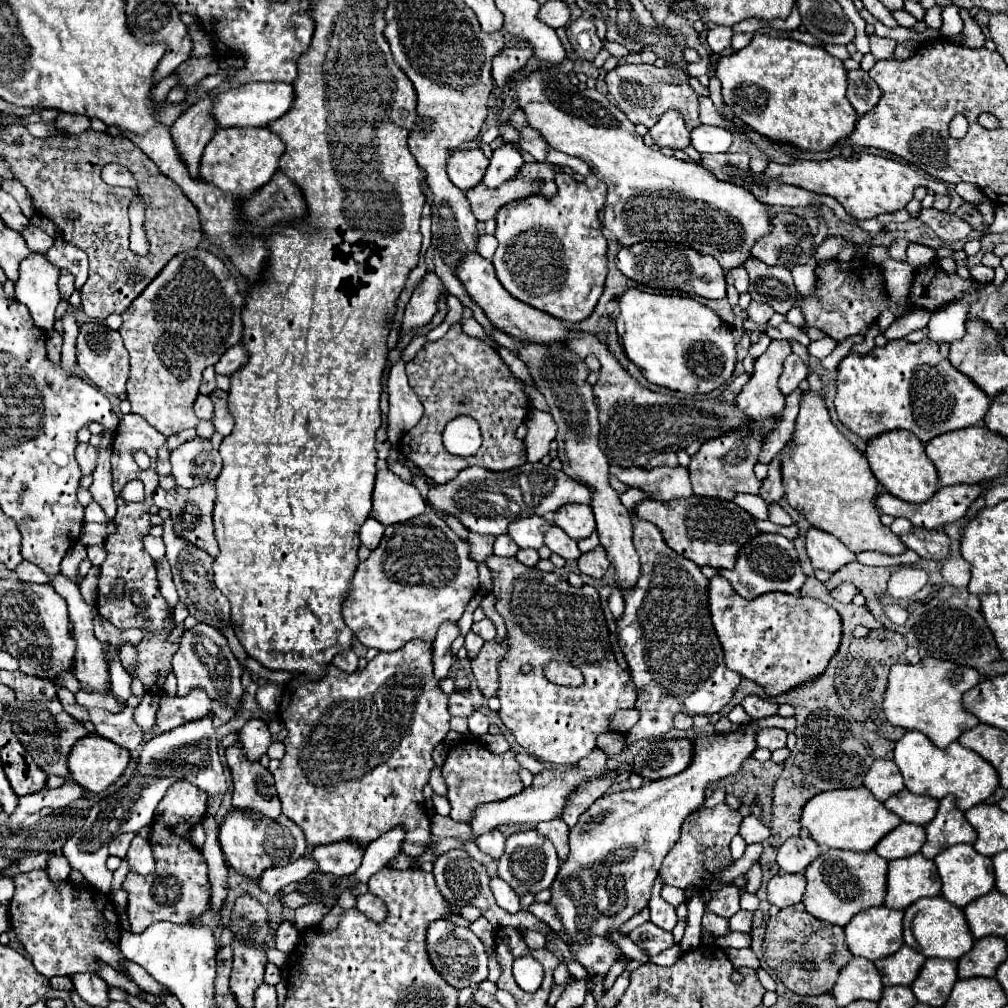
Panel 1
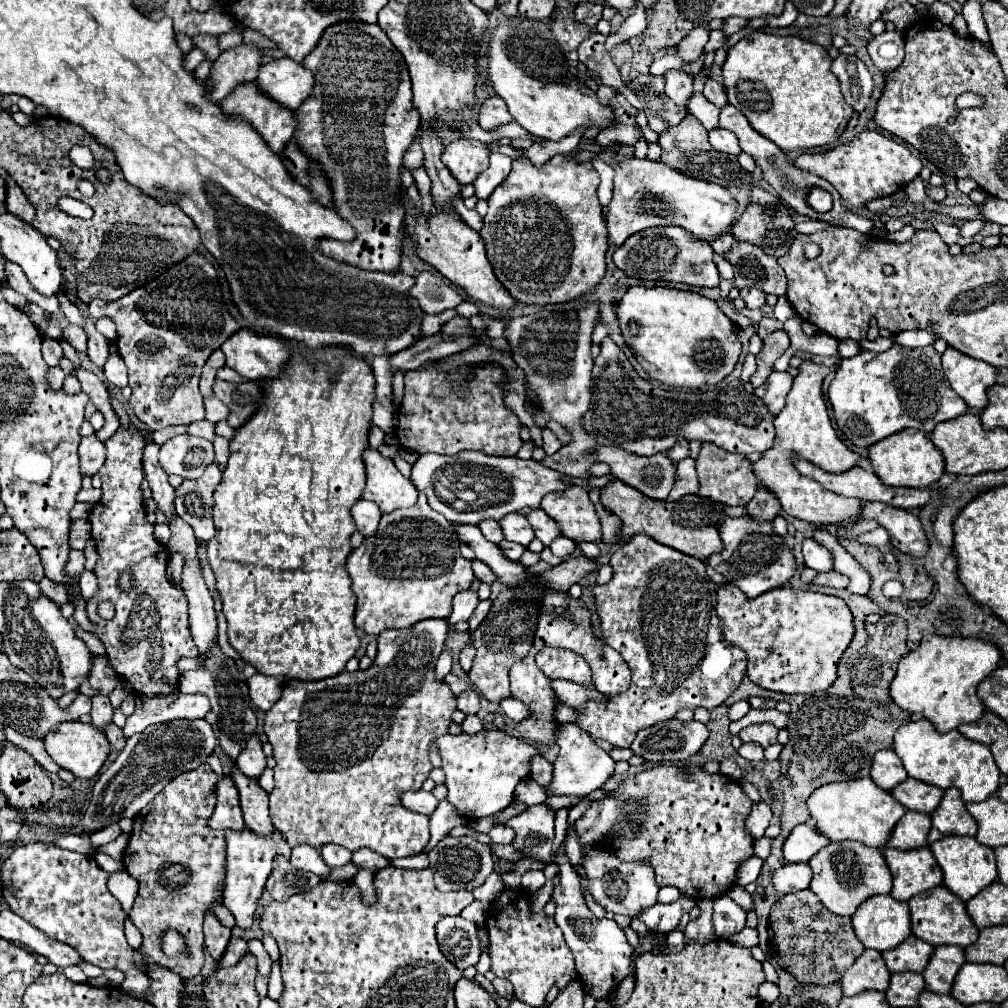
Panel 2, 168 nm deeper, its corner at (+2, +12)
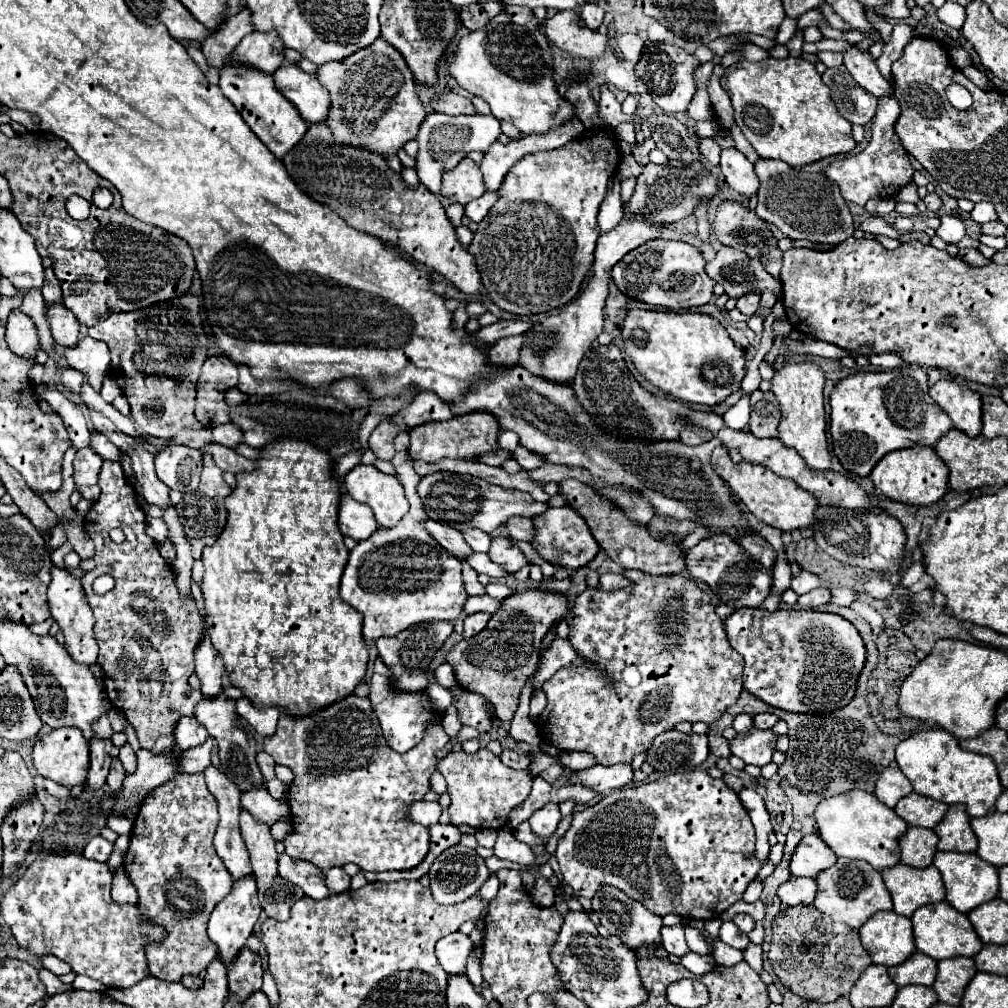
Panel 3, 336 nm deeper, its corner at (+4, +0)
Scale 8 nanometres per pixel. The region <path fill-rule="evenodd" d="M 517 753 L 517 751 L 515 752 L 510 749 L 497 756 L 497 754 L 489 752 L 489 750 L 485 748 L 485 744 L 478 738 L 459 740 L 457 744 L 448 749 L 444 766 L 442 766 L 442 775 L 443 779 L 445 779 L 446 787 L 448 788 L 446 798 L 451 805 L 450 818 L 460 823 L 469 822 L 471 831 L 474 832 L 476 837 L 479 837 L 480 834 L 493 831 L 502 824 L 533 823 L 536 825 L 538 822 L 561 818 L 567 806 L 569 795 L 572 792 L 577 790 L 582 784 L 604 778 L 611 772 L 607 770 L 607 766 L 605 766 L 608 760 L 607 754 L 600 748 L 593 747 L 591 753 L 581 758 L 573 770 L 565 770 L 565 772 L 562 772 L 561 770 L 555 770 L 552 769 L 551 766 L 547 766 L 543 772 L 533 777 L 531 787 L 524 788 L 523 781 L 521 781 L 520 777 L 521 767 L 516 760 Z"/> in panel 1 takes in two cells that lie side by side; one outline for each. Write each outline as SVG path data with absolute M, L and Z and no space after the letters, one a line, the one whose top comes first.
M478 738L459 740L452 748L449 748L444 766L442 766L442 775L443 779L445 779L446 787L448 788L446 798L451 805L450 818L460 823L469 822L474 815L475 809L482 806L482 804L506 800L506 798L521 793L522 790L524 790L524 784L520 777L521 767L516 760L517 753L517 751L515 752L510 749L497 756L497 754L489 752L489 750L485 748L485 744Z
M593 747L591 753L581 758L573 770L565 770L565 772L562 772L561 770L555 770L551 766L547 766L543 772L533 777L532 786L524 788L521 793L506 798L506 800L489 802L488 804L482 804L482 806L477 807L472 819L469 821L471 831L474 832L476 837L479 837L480 834L493 831L502 824L533 823L536 825L538 822L561 818L567 806L569 795L572 792L577 790L582 784L604 778L611 772L605 766L607 760L607 754L603 750Z

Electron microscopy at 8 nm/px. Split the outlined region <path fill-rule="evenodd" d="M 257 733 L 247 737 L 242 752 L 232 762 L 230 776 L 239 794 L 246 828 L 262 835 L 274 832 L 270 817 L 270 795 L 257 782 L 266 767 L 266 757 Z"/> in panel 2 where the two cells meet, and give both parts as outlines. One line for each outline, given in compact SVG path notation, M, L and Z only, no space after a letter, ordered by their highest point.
M257 733L249 735L242 752L234 760L237 768L253 779L258 779L266 767L266 757L261 745L262 743Z
M232 762L230 776L239 794L240 808L246 828L262 835L274 832L270 817L270 795L261 788L258 779L250 778Z

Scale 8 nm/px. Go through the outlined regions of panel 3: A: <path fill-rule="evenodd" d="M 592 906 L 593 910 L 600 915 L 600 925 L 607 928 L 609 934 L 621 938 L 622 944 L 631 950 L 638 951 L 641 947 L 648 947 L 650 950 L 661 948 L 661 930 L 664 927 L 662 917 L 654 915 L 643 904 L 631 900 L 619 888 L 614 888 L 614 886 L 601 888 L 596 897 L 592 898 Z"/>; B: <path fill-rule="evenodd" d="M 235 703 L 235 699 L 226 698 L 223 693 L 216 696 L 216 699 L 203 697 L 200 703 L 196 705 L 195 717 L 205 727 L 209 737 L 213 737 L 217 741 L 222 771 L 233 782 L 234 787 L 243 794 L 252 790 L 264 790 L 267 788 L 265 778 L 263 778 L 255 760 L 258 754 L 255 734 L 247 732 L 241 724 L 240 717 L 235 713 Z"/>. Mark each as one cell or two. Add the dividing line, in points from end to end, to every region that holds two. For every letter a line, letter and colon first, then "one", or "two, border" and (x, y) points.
A: one
B: one

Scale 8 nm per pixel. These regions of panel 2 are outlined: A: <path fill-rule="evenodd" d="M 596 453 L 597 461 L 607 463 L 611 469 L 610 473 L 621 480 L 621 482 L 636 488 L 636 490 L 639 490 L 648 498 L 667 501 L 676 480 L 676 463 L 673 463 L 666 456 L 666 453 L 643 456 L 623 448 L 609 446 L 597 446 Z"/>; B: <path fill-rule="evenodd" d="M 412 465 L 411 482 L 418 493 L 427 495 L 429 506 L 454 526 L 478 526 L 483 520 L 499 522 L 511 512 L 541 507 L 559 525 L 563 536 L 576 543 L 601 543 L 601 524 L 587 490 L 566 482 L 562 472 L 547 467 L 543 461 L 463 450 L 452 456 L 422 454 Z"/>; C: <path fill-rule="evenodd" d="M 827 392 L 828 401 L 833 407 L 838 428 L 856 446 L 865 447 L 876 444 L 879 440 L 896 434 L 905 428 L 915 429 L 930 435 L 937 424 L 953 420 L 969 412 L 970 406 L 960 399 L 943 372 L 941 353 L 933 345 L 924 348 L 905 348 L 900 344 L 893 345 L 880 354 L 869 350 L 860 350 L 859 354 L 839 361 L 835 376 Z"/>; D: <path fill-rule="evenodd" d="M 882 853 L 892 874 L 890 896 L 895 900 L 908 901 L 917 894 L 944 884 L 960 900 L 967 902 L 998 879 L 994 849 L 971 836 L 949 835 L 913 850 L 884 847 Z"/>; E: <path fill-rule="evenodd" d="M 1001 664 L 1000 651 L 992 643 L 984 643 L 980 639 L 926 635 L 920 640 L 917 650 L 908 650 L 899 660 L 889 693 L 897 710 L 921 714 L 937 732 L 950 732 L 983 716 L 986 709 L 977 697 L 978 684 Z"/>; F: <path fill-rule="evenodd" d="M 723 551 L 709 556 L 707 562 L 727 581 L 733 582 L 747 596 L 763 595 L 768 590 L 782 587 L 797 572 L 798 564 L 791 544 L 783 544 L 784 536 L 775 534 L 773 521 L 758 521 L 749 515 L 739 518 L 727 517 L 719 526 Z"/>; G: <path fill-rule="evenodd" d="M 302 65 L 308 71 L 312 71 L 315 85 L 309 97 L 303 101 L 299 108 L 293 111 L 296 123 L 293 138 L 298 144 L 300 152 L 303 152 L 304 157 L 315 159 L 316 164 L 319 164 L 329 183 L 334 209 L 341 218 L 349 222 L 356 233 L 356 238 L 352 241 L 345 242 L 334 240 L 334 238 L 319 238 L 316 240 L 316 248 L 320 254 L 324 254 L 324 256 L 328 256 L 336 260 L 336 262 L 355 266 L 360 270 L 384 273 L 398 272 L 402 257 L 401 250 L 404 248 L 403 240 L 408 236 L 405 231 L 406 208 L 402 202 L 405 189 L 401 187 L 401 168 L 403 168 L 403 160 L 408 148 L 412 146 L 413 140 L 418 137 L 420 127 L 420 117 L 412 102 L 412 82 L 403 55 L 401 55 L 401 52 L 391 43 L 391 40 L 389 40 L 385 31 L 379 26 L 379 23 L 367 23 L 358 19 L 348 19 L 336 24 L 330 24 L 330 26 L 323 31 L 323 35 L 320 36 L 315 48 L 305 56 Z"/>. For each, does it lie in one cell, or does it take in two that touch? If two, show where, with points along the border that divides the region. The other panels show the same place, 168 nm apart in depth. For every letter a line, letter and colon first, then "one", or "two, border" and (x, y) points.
A: one
B: two, border (572, 487), (550, 491), (540, 501), (540, 506)
C: one
D: two, border (928, 846), (940, 868), (943, 883)
E: one
F: one
G: one

